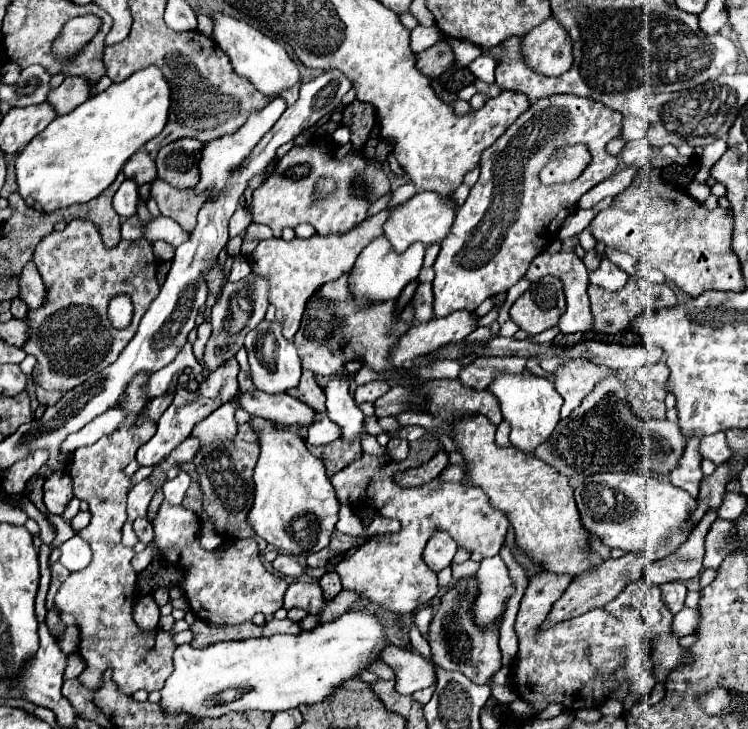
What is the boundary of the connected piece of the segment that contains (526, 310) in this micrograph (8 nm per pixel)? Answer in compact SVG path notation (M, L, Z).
M546 275L520 295L510 307L510 319L530 337L558 323L566 309L564 285L558 277Z

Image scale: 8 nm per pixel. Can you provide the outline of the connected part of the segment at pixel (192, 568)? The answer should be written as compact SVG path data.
M162 503L158 517L154 519L154 543L158 545L160 553L170 559L178 561L186 567L186 579L182 583L182 589L188 597L188 603L192 611L212 623L244 623L250 621L256 613L272 615L282 607L282 595L288 587L288 583L270 573L262 561L260 561L260 551L254 539L238 539L226 545L224 551L220 553L210 553L200 547L200 519L184 509L184 507L174 507L168 503Z

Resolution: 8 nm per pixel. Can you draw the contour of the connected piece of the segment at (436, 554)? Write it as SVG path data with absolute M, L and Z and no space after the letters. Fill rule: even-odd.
M432 533L430 541L426 543L424 549L424 561L432 571L442 571L444 567L448 567L452 563L452 557L456 555L458 545L454 543L454 539L448 533Z

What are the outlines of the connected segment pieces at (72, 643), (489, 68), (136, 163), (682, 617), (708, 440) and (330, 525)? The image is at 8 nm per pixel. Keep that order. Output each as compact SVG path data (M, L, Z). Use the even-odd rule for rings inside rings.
M68 625L66 633L58 639L64 653L74 653L78 649L78 641L80 641L80 631L74 625Z
M480 55L478 59L474 59L470 65L470 71L474 73L474 77L478 77L480 81L492 85L494 83L494 69L496 69L496 63L492 61L492 57L484 57Z
M138 151L134 153L134 157L130 157L130 161L126 161L126 169L122 169L126 179L144 185L144 183L152 183L156 179L156 163L154 157L148 151Z
M682 609L680 613L674 615L674 627L672 627L672 633L676 633L678 637L684 637L684 635L692 635L698 631L698 625L700 625L700 613L696 609Z
M714 433L714 435L706 435L700 441L700 453L702 459L710 459L714 465L726 463L732 457L732 449L728 447L726 435L724 433Z
M252 417L250 427L258 435L260 455L252 475L254 505L246 517L248 525L256 535L280 551L310 555L324 549L330 543L340 507L324 463L306 449L306 443L298 433L282 431L272 421L262 417ZM300 517L304 523L294 523Z

